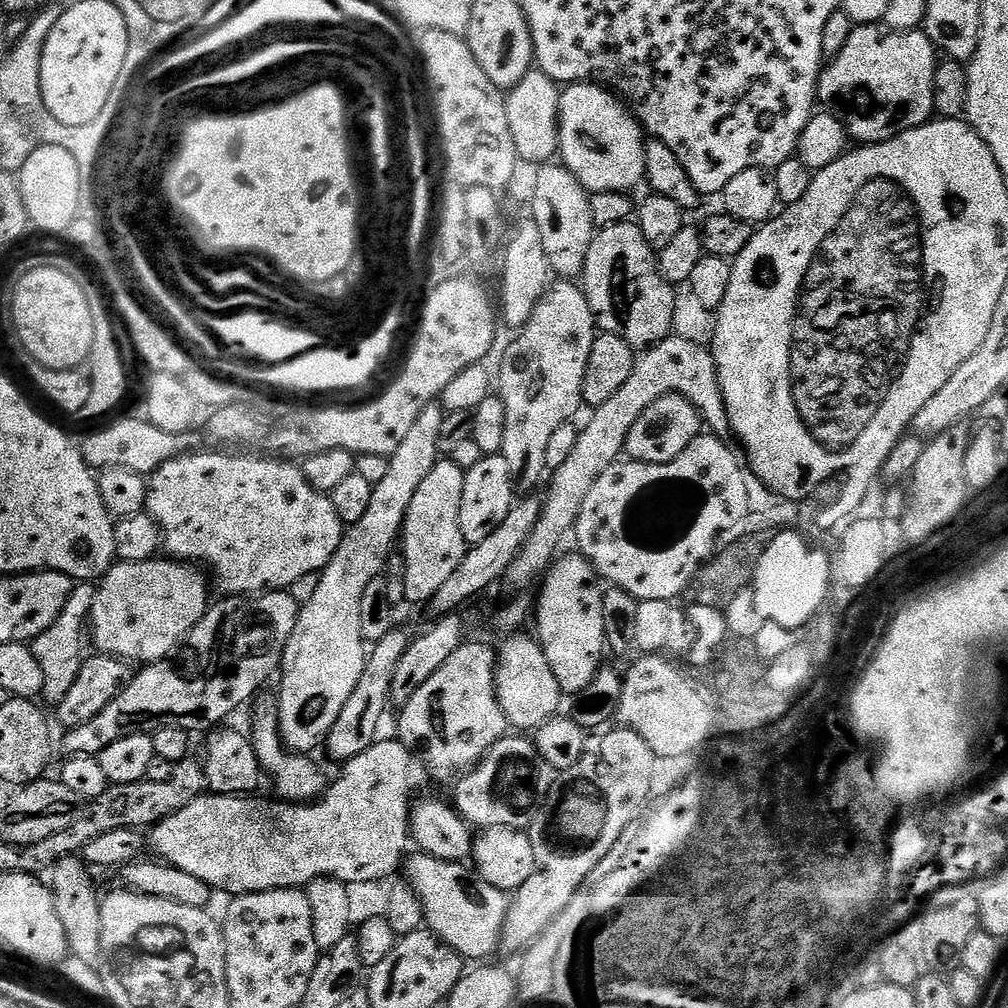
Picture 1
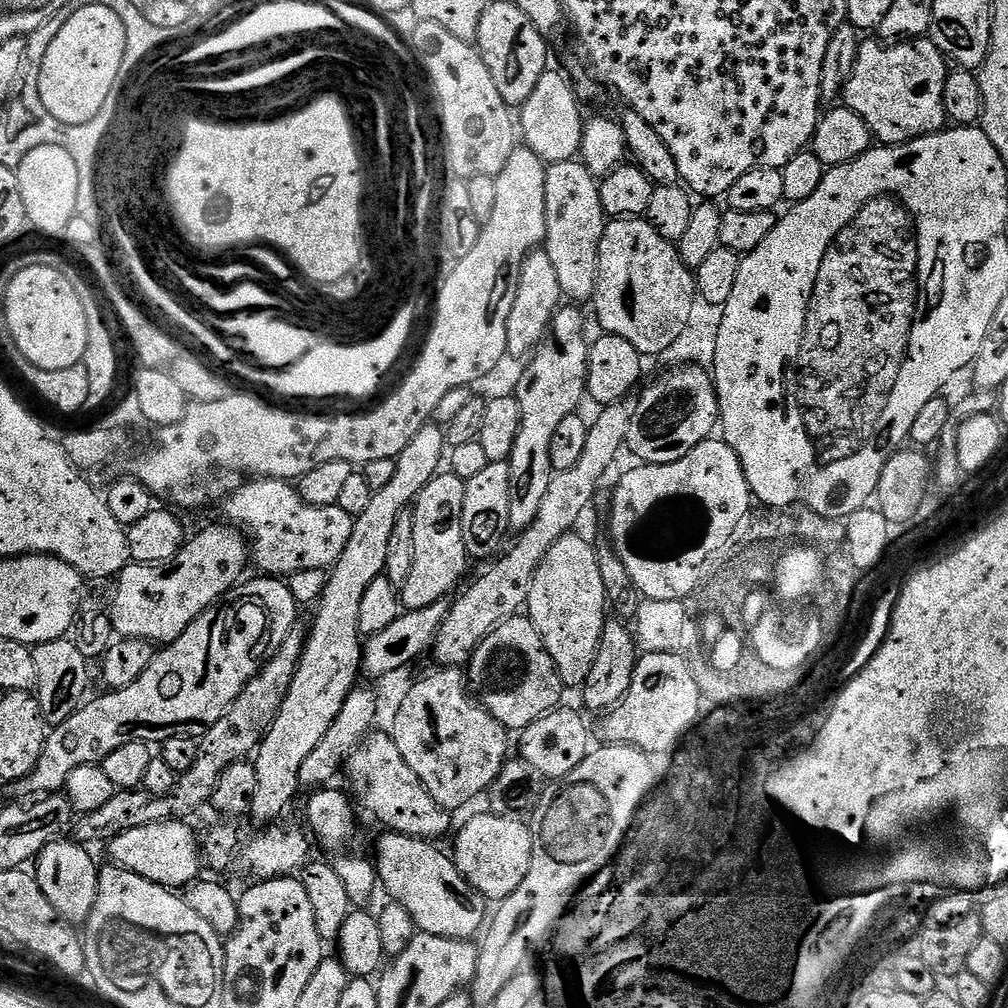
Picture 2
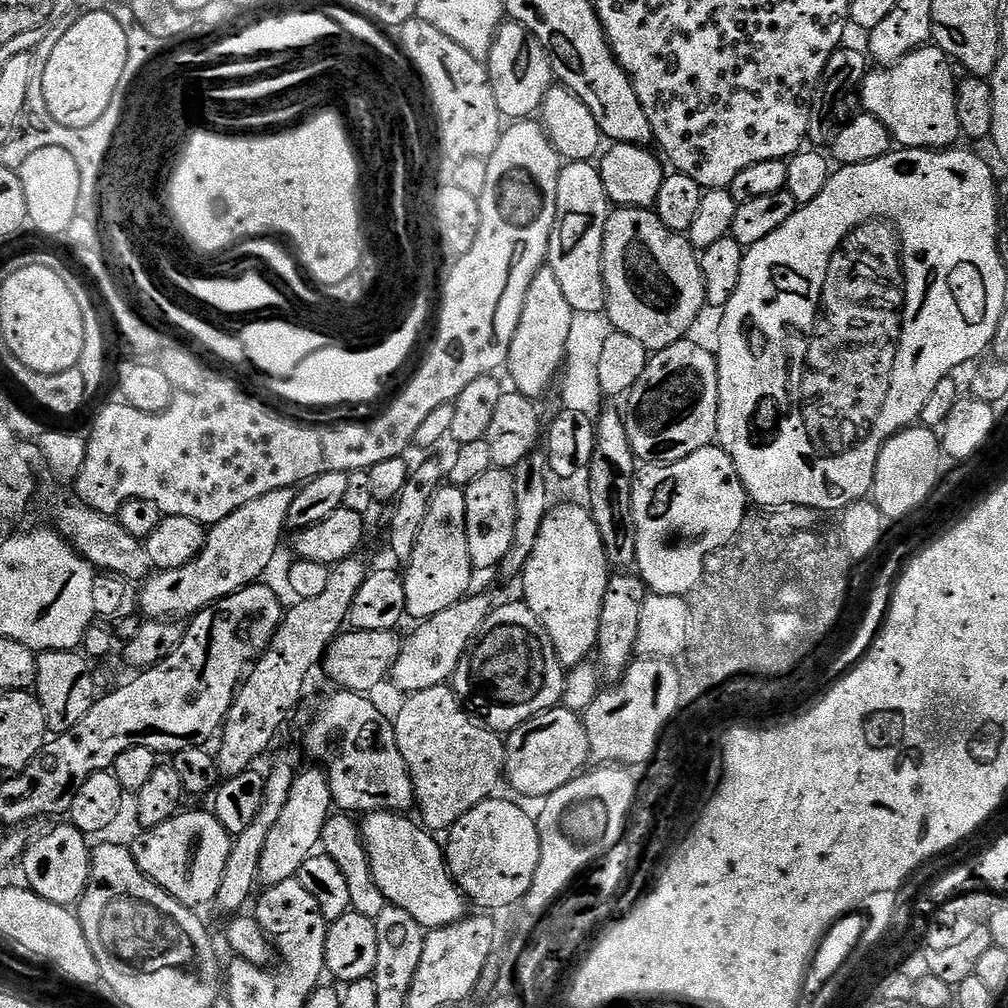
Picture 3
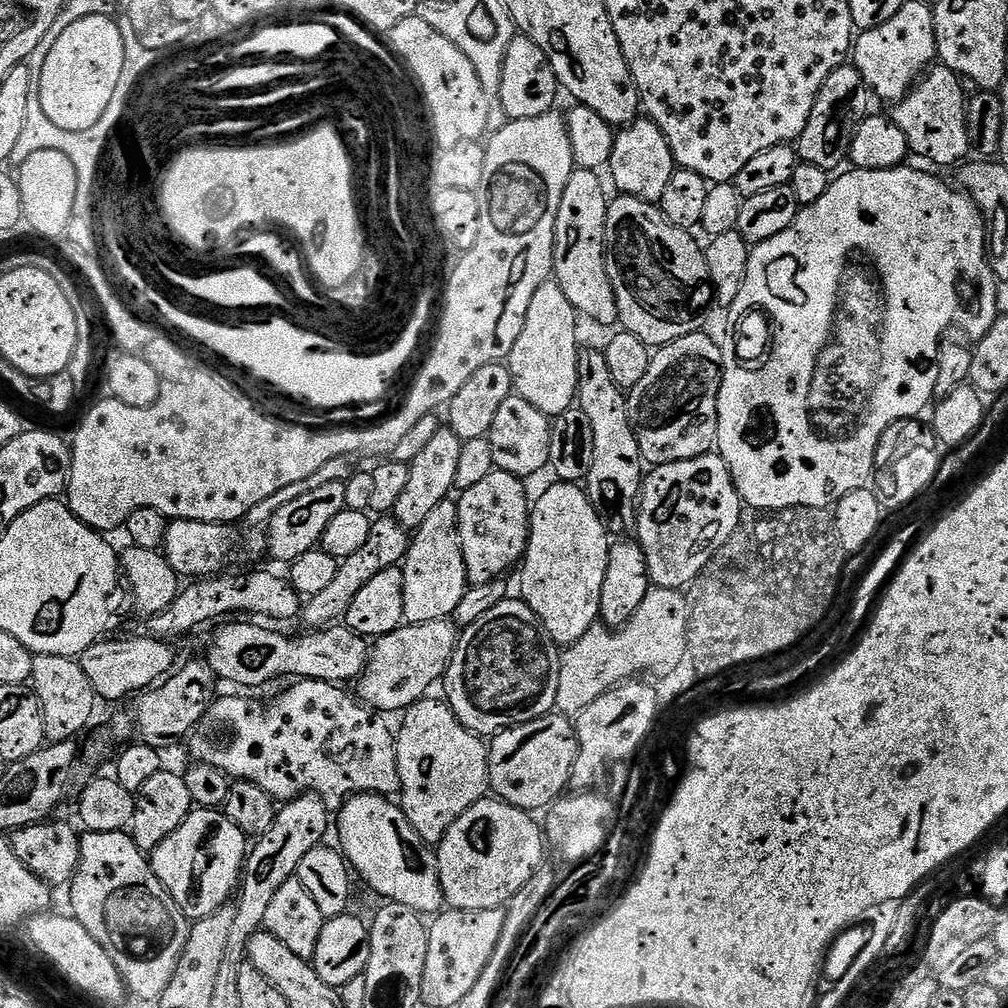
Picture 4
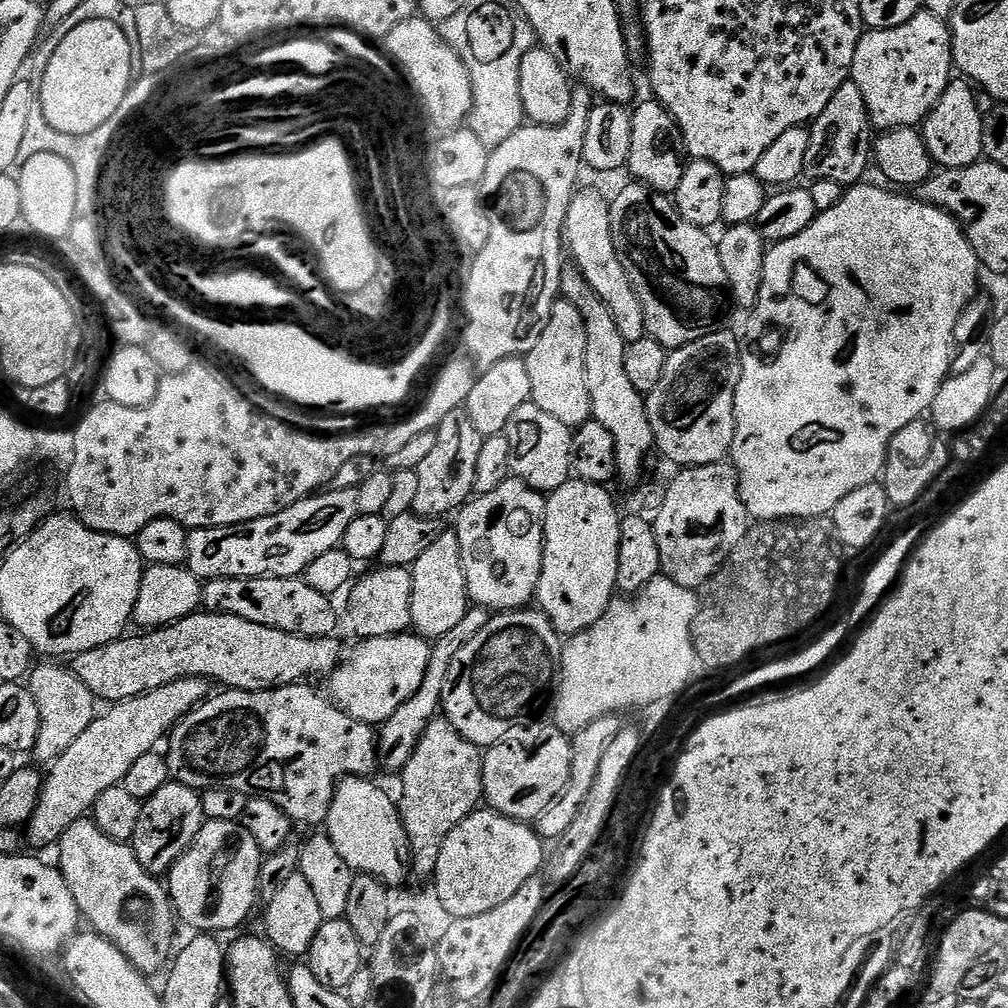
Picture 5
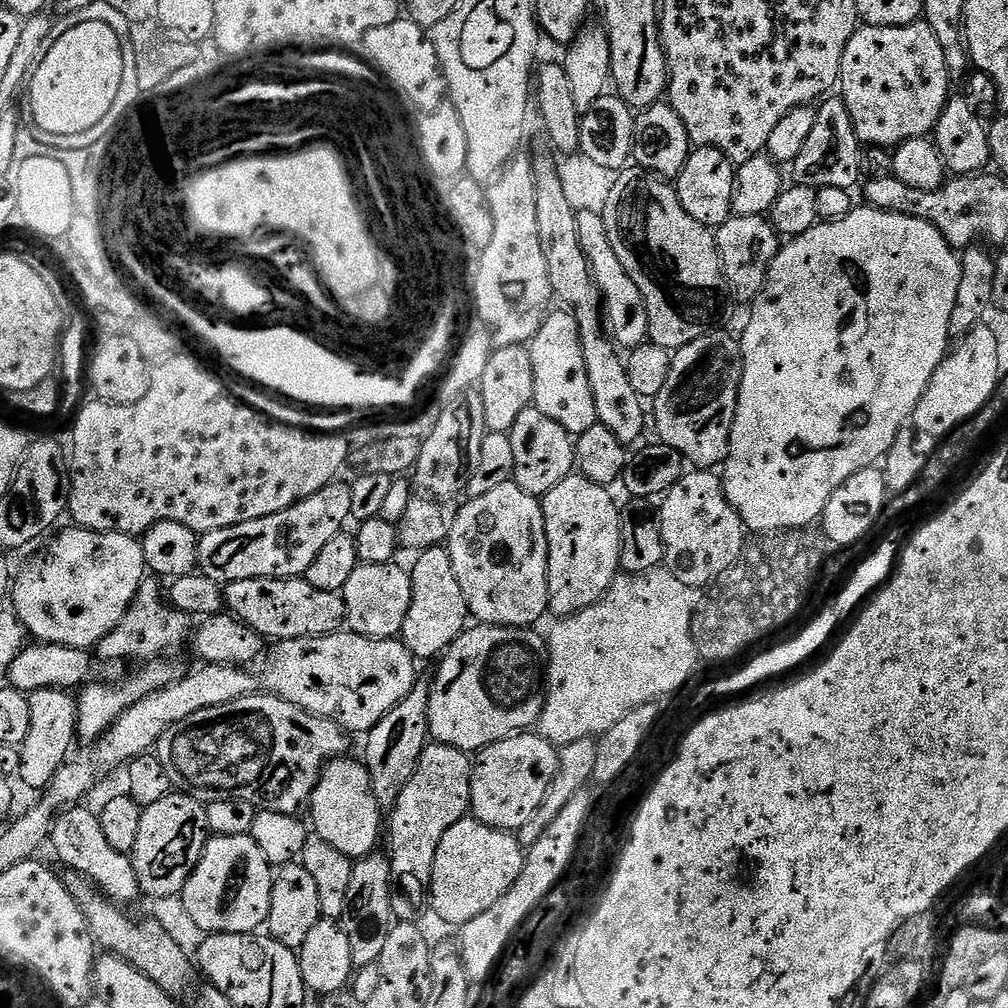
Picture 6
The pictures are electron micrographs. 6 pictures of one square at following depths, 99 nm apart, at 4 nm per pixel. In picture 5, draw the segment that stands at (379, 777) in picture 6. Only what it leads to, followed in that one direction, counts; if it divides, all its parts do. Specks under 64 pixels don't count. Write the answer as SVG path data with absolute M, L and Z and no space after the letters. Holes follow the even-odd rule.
M479 606L469 607L467 614L463 615L449 632L431 641L432 653L430 662L426 666L426 678L422 678L422 686L418 686L415 694L406 702L402 702L402 706L398 706L398 710L394 710L394 714L390 714L390 718L379 725L376 758L381 769L385 768L388 772L396 772L395 774L403 773L406 762L410 762L425 728L431 721L437 719L441 711L444 689L448 687L448 675L450 666L454 662L454 654L458 654L458 650L462 650L462 646L466 646L466 642L470 642L470 638L474 638L474 634L478 634L482 626L486 626L489 618L489 609Z

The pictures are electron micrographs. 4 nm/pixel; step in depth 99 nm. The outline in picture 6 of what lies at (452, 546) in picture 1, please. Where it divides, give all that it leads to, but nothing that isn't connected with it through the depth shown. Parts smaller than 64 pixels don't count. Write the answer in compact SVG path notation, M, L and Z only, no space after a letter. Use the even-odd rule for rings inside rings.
M447 547L427 548L415 560L416 565L411 565L410 568L412 601L410 614L406 614L402 643L411 650L413 657L423 661L422 659L428 660L436 655L439 657L447 652L451 644L469 627L470 613L466 598L462 594L462 586L458 586L452 555Z

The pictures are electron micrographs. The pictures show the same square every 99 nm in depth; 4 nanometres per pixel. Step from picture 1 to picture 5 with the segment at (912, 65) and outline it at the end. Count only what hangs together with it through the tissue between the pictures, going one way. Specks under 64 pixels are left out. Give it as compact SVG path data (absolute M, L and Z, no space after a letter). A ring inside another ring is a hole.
M956 78L938 98L938 102L922 125L926 150L932 155L933 165L940 168L961 168L970 166L983 157L982 150L982 108L976 105L977 93L967 79Z

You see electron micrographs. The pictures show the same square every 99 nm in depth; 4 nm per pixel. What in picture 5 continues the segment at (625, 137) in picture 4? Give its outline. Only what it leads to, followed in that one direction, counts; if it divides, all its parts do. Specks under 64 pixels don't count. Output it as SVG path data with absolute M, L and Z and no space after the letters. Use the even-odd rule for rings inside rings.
M648 98L645 104L638 104L631 109L632 133L627 171L632 171L633 181L643 184L653 192L675 193L678 182L682 182L686 163L682 155L680 129L676 127L668 111L655 98Z

